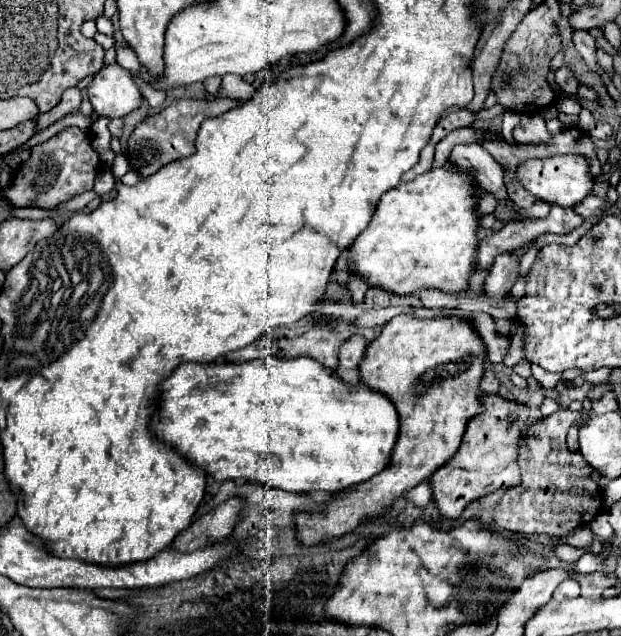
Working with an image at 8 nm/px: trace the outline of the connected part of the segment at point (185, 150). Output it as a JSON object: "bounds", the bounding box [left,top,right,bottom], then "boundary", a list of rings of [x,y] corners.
{"bounds":[126,97,242,177],"boundary":[[[216,97],[212,101],[178,101],[170,107],[166,107],[164,111],[160,111],[158,115],[148,117],[146,121],[138,123],[138,127],[132,131],[132,135],[128,139],[128,153],[126,155],[132,163],[132,167],[140,175],[148,177],[148,175],[156,173],[158,169],[162,169],[164,165],[192,155],[196,133],[198,133],[202,121],[210,119],[210,117],[218,117],[234,107],[240,107],[240,105],[242,105],[242,101],[228,99],[228,97]]]}

